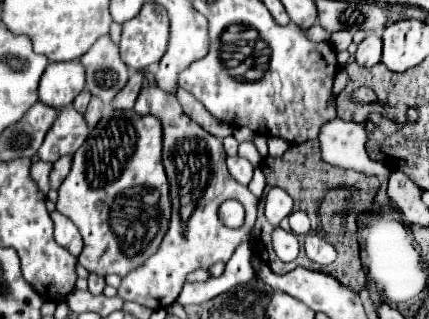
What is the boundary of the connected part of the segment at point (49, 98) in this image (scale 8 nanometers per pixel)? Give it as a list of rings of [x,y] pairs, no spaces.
[[[68,61],[68,63],[50,63],[40,79],[40,101],[62,109],[68,107],[74,97],[84,89],[86,85],[86,71],[80,61]]]

